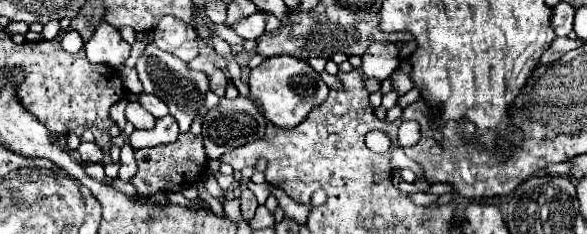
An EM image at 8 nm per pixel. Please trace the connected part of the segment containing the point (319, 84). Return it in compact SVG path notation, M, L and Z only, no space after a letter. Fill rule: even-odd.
M280 54L274 58L266 58L260 66L250 72L250 92L258 98L264 106L264 116L280 126L280 128L294 128L310 114L310 110L318 108L328 98L328 84L322 82L320 74L304 60L298 60L288 54Z

